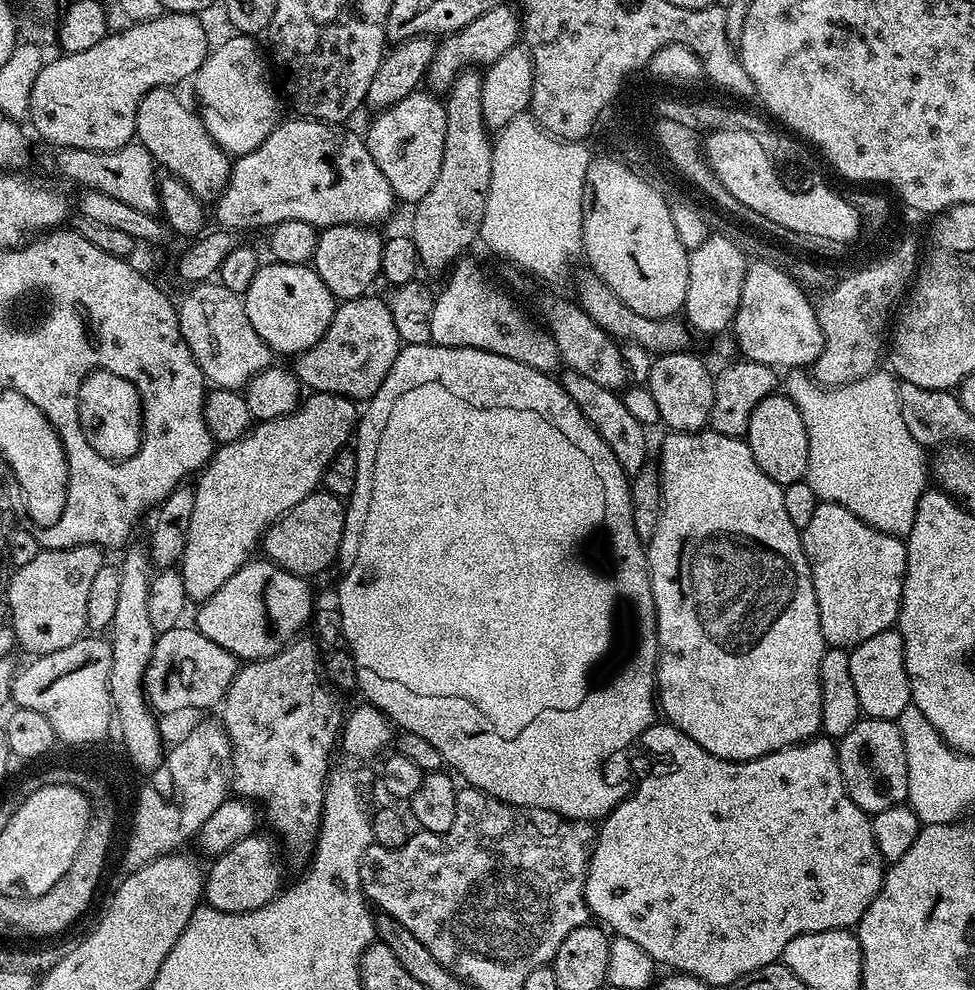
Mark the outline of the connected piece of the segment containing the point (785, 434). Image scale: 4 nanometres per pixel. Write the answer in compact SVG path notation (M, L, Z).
M773 394L762 398L762 402L754 406L754 414L750 414L746 439L754 454L754 462L758 462L762 474L770 477L775 484L781 486L793 484L807 477L806 422L802 422L802 414L798 414L798 406L794 406L794 402L788 395Z

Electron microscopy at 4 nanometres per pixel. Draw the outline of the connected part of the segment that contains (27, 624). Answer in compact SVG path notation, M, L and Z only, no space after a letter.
M95 544L45 548L37 553L37 556L28 556L26 566L11 573L6 606L16 643L21 649L24 647L32 658L54 654L54 650L62 650L85 635L88 628L86 601L90 586L106 562L105 553Z

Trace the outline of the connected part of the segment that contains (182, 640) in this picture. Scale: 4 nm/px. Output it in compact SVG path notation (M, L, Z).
M181 626L166 630L156 637L154 654L144 676L144 697L153 712L184 712L187 708L212 708L223 701L234 682L238 661L230 650L210 642L194 626Z

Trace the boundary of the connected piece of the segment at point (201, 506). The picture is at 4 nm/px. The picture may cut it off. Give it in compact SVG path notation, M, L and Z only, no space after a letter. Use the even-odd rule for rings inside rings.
M312 392L303 397L302 403L291 416L283 416L282 418L274 418L273 420L265 420L257 423L255 427L249 431L248 435L235 440L229 444L221 444L213 451L212 459L204 465L202 471L199 473L198 479L200 481L194 484L194 491L196 497L194 498L194 514L190 514L190 530L186 534L186 546L184 553L180 559L178 570L182 574L182 586L186 586L186 594L189 601L203 602L209 600L215 592L222 586L226 586L228 579L239 570L242 565L248 563L252 552L257 551L258 545L261 543L262 537L267 532L268 527L279 520L281 516L286 515L290 510L294 510L294 506L298 506L298 502L302 502L302 498L309 496L311 492L317 491L321 487L324 479L324 473L327 472L328 467L332 465L337 454L345 447L344 444L353 439L354 433L357 429L358 411L357 405L353 401L348 400L344 396L338 394L330 394L329 392Z

